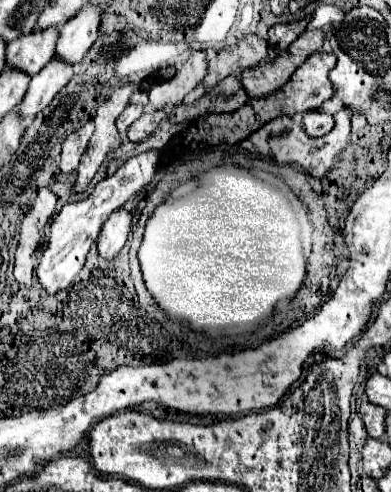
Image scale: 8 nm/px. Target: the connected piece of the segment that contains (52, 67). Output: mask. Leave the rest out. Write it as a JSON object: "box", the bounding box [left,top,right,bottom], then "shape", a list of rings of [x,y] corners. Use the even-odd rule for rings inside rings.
{"box":[17,59,73,117],"shape":[[[51,59],[41,73],[31,77],[29,89],[23,97],[23,101],[17,105],[17,111],[21,117],[35,117],[39,111],[43,111],[53,97],[69,83],[73,77],[73,67],[63,59]]]}

